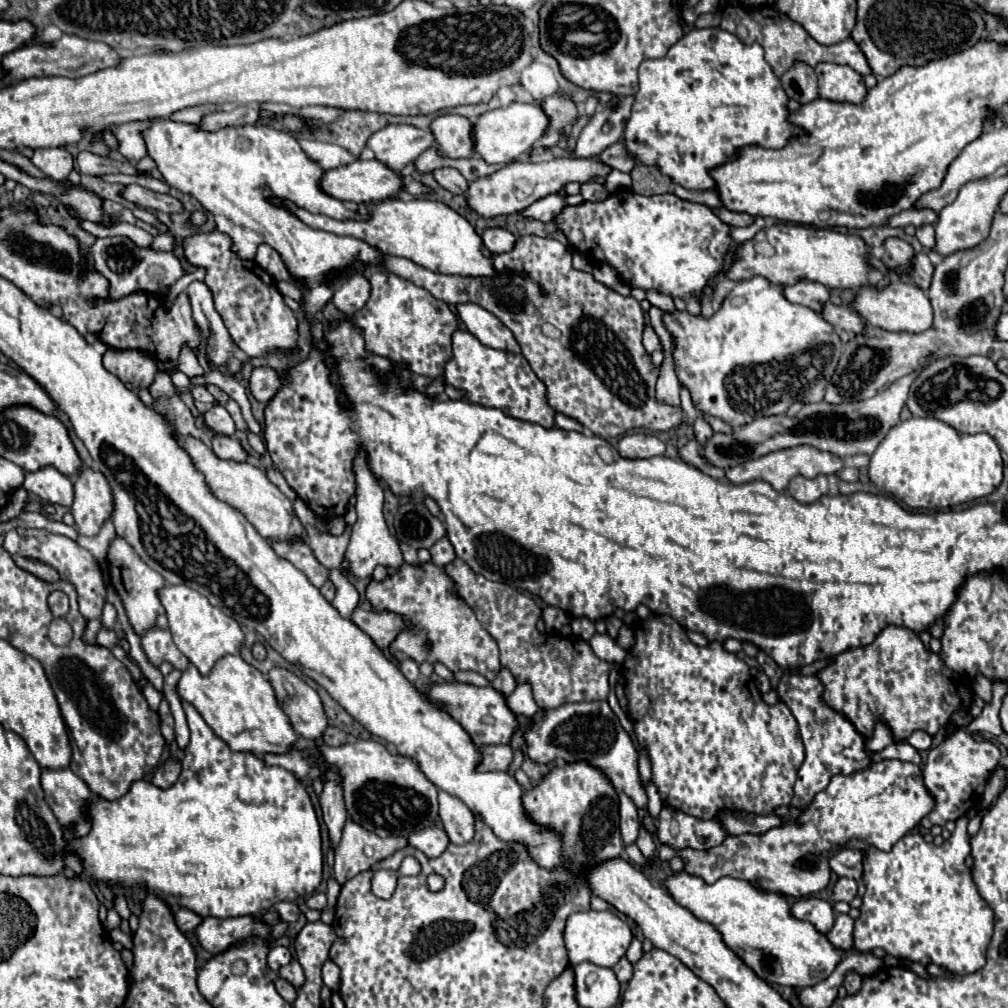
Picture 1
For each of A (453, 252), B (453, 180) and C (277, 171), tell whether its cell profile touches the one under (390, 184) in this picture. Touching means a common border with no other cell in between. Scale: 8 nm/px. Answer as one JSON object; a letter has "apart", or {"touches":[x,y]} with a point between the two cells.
{"A":{"touches":[383,199]},"B":"apart","C":{"touches":[331,195]}}

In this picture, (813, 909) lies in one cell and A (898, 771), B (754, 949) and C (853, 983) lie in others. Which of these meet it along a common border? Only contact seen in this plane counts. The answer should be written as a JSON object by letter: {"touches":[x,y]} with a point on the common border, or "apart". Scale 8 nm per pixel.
{"A":{"touches":[803,896]},"B":{"touches":[805,921]},"C":"apart"}

